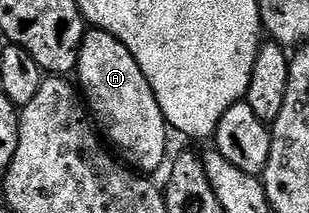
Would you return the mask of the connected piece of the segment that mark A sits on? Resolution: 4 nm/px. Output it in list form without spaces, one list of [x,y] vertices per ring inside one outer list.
[[[99,28],[84,31],[79,47],[78,76],[77,84],[86,107],[109,144],[111,139],[110,147],[140,174],[152,174],[163,163],[164,167],[169,160],[169,125],[145,74],[141,74],[141,66],[137,66],[125,45],[113,34]]]

